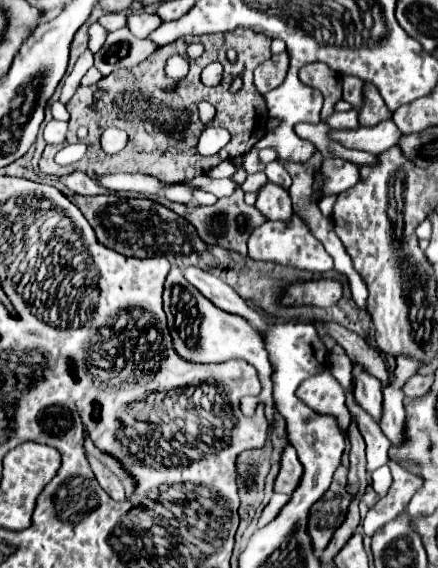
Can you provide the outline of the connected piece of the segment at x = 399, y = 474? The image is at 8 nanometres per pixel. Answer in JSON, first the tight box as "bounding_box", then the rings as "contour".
{"bounding_box":[362,461,422,537],"contour":[[[388,461],[388,467],[392,469],[394,483],[388,495],[378,499],[378,503],[368,511],[362,523],[368,537],[372,537],[386,523],[394,521],[398,515],[402,515],[402,511],[406,511],[406,503],[410,503],[412,495],[418,491],[418,487],[422,487],[422,479],[414,473],[404,471],[402,467],[398,467],[398,463]]]}

